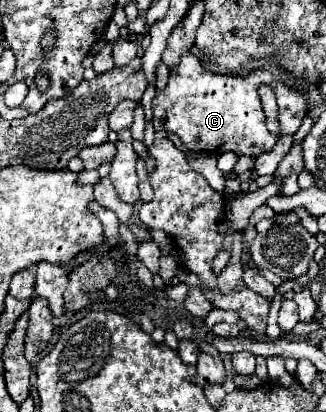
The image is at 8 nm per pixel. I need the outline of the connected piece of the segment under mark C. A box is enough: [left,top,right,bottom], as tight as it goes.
[154,51,308,157]

